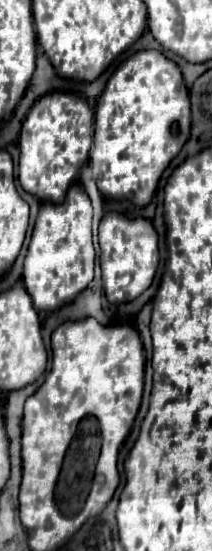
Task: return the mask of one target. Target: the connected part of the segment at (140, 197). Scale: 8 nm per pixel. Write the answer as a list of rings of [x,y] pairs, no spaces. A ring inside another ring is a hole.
[[[140,50],[128,58],[108,80],[96,104],[94,144],[90,150],[90,168],[98,190],[106,198],[130,200],[136,206],[146,206],[158,186],[158,180],[170,160],[182,150],[190,136],[190,100],[180,68],[162,56],[158,50]]]

